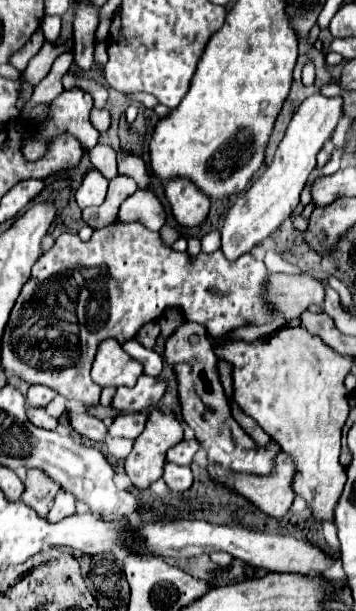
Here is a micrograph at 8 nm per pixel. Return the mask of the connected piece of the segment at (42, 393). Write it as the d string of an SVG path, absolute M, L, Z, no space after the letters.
M41 384L31 386L29 392L27 392L27 404L29 404L29 406L37 406L37 408L47 406L53 398L55 398L53 390L49 390L47 386L41 386Z

